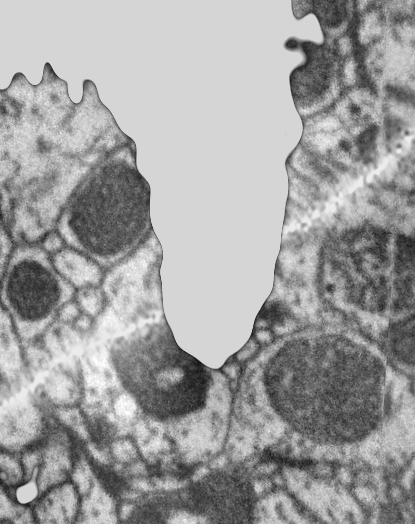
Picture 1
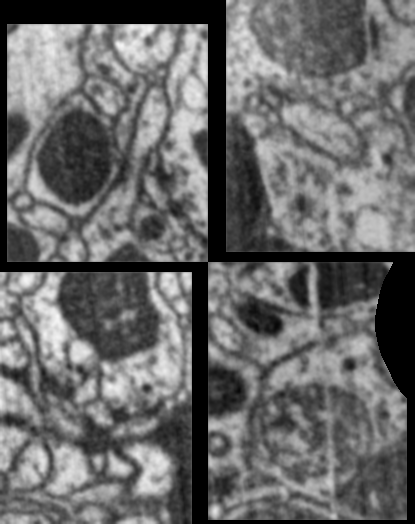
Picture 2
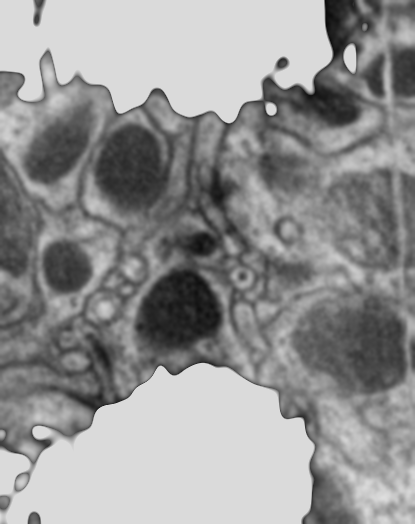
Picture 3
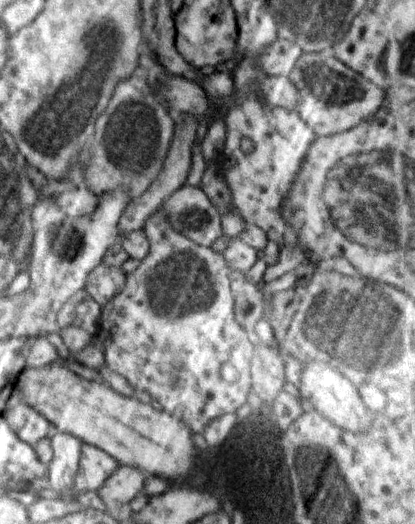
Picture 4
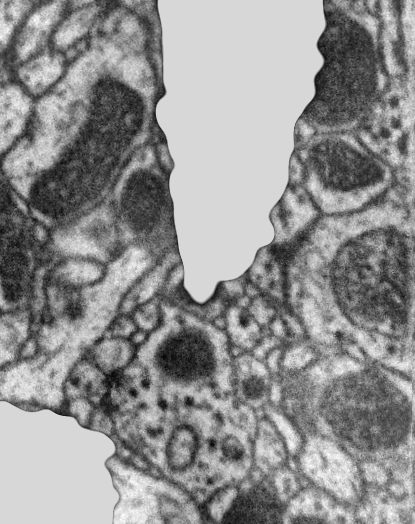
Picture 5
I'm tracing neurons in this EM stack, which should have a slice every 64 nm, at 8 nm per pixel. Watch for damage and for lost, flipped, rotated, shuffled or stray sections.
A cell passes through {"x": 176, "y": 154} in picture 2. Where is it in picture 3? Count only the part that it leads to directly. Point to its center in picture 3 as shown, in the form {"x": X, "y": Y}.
{"x": 264, "y": 175}

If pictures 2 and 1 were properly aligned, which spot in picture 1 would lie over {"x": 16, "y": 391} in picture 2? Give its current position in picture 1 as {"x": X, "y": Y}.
{"x": 56, "y": 430}

